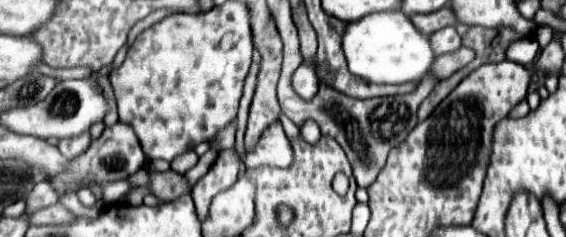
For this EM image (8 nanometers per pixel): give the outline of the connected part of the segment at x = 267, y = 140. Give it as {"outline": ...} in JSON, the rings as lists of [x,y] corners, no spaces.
{"outline":[[[277,121],[277,125],[269,125],[265,133],[261,133],[253,153],[245,157],[247,167],[259,165],[275,165],[275,167],[289,167],[291,165],[291,145],[289,139]]]}

